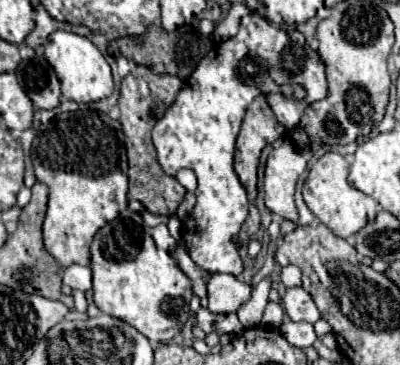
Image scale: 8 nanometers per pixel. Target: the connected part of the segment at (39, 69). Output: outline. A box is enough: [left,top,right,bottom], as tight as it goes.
[16,55,62,109]

